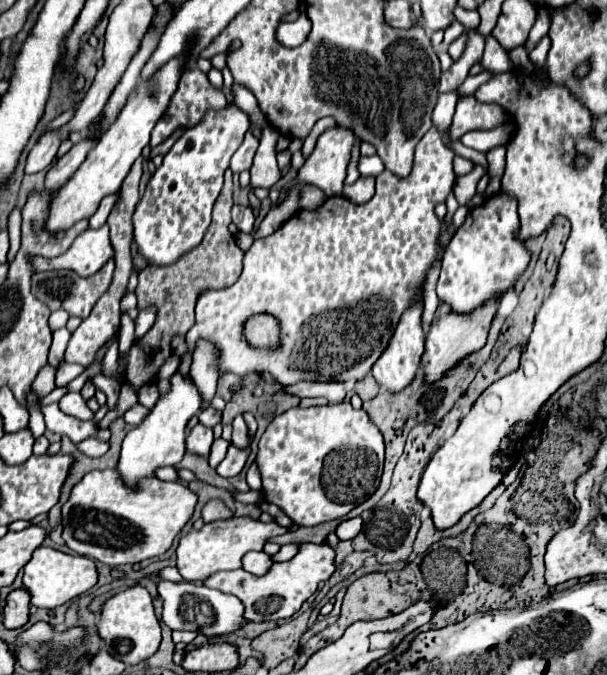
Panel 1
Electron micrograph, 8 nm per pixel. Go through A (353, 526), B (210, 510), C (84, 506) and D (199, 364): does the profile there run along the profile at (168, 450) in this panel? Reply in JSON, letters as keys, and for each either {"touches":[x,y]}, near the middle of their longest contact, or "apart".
{"A":"apart","B":"apart","C":{"touches":[128,487]},"D":{"touches":[196,388]}}

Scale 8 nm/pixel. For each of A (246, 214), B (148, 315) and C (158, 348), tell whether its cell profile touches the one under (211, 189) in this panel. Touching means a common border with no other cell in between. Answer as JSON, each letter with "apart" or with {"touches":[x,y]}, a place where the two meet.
{"A":"apart","B":"apart","C":{"touches":[197,244]}}

